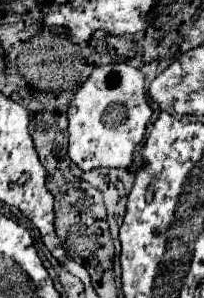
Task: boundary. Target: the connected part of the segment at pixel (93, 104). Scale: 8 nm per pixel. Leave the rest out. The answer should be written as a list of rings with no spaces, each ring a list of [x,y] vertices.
[[[125,62],[95,68],[67,108],[69,158],[81,170],[131,168],[135,146],[143,140],[151,114],[145,98],[145,76],[137,68]]]

